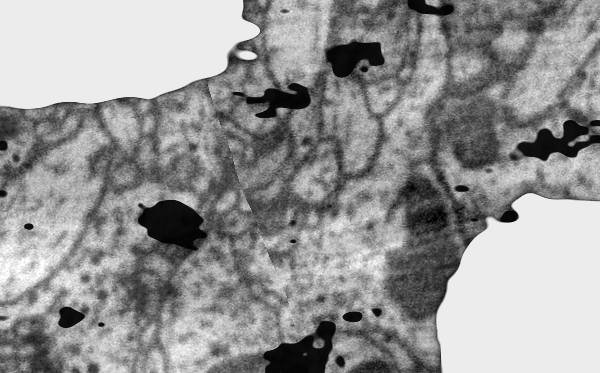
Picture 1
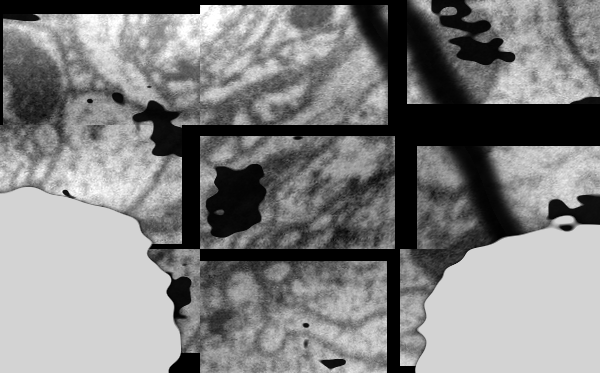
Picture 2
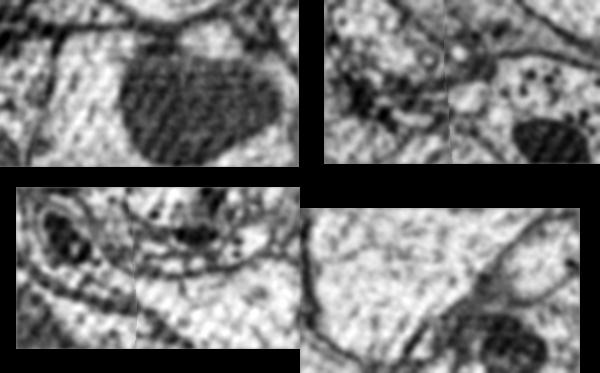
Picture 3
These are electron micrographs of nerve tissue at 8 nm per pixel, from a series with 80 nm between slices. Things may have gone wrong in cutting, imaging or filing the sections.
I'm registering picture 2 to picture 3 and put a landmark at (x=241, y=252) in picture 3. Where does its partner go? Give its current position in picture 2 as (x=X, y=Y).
(x=135, y=89)

